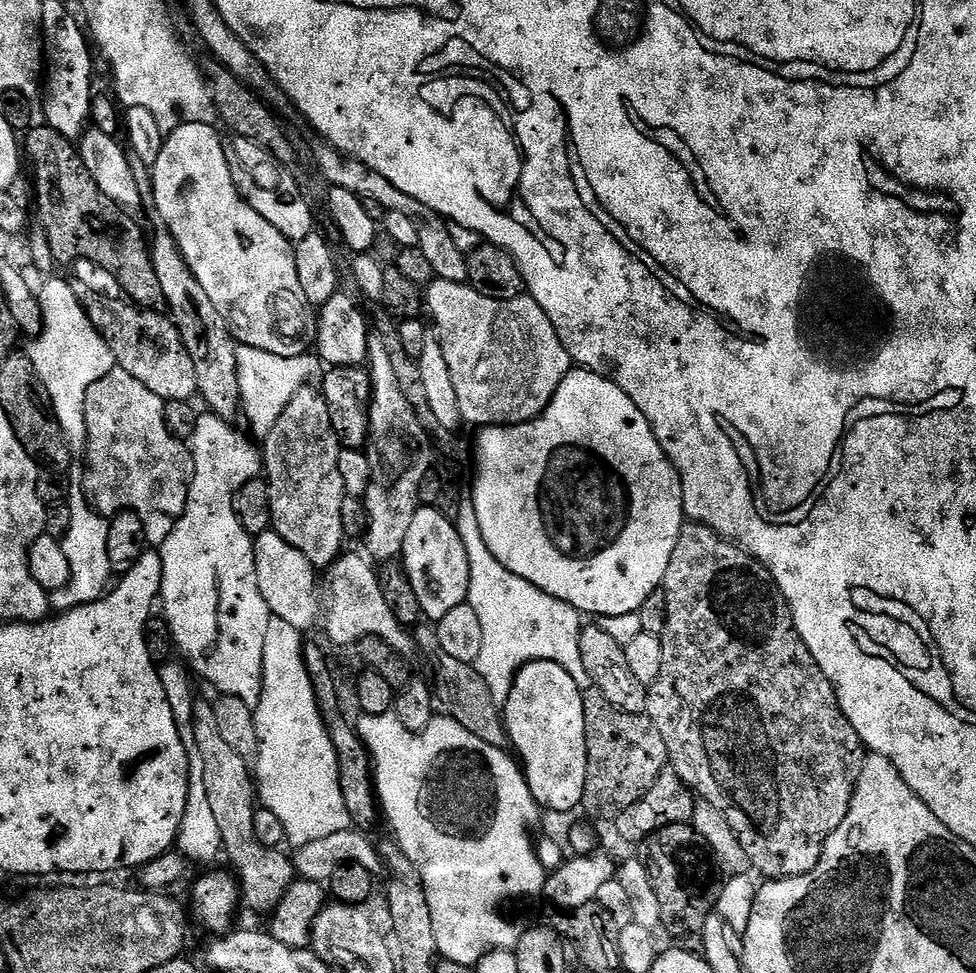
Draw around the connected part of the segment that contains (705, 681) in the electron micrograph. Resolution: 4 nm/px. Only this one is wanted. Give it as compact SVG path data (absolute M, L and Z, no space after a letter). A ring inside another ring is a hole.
M688 522L680 529L680 537L670 554L670 566L666 566L662 585L667 612L665 630L659 635L662 646L662 670L650 686L646 715L666 742L671 767L676 767L681 778L690 787L697 788L704 795L701 797L726 817L736 831L742 850L746 850L751 867L757 868L764 878L805 876L807 872L814 870L814 866L818 866L824 853L824 844L830 838L830 834L838 830L838 826L842 826L850 810L852 794L856 779L860 777L860 767L864 765L866 749L860 743L854 726L850 726L846 714L840 709L835 688L814 662L810 650L800 641L800 636L792 624L791 612L778 603L775 595L772 597L764 589L763 582L756 577L752 567L753 561L743 548L731 540L725 540L705 524Z

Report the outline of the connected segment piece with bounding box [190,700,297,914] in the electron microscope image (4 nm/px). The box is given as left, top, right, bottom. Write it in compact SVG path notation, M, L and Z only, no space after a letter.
M200 700L190 708L190 731L196 739L195 751L200 751L200 764L204 767L202 783L206 790L206 798L214 822L217 823L218 834L223 851L228 852L228 860L236 867L235 879L239 885L242 904L252 912L272 914L276 907L284 901L284 895L293 880L297 879L289 853L282 852L279 847L268 847L256 838L254 816L258 807L258 796L254 791L254 776L250 764L245 757L234 754L234 750L222 742L222 734L218 731L218 718L214 714L209 701Z

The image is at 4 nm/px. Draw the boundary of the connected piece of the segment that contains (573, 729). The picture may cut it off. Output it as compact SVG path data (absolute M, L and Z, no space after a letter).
M535 660L534 662L530 662L525 668L521 668L520 671L517 672L514 682L512 683L512 689L508 691L508 697L502 702L502 719L504 729L507 732L507 739L510 741L515 755L518 757L519 763L524 769L524 776L528 780L532 797L536 799L537 805L539 805L541 809L549 808L552 812L568 812L571 808L579 809L587 780L587 730L590 724L584 717L583 691L574 682L574 678L570 678L570 674L562 666L558 666L549 660Z

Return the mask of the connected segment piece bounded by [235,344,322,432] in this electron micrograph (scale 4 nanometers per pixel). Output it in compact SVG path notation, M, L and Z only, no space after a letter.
M241 344L237 345L235 358L238 361L240 384L248 386L248 383L254 378L254 402L256 404L254 424L262 432L267 432L275 426L286 406L292 401L293 395L311 383L312 376L318 375L317 377L319 377L321 375L320 368L322 369L321 361L312 354L287 359L282 355L270 354L269 351Z

